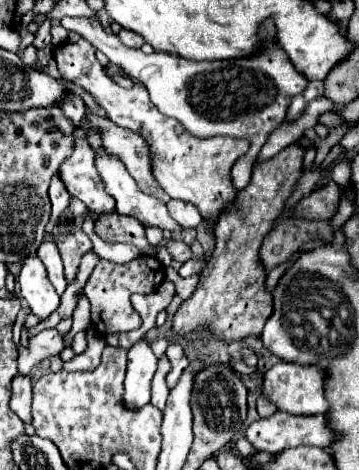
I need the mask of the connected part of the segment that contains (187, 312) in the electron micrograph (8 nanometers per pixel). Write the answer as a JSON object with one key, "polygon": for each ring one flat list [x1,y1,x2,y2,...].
{"polygon":[[293,143,279,151,277,157,253,167,251,183,239,193,239,211,227,211,215,225,217,247,203,269,197,291,181,305,173,319,173,331,177,335,193,337,195,331,199,337,211,329,225,343,261,335,265,321,273,313,273,295,265,289,267,271,259,259,259,247,283,209,283,199,291,195,291,187,295,187,301,175,303,155,305,151]]}

